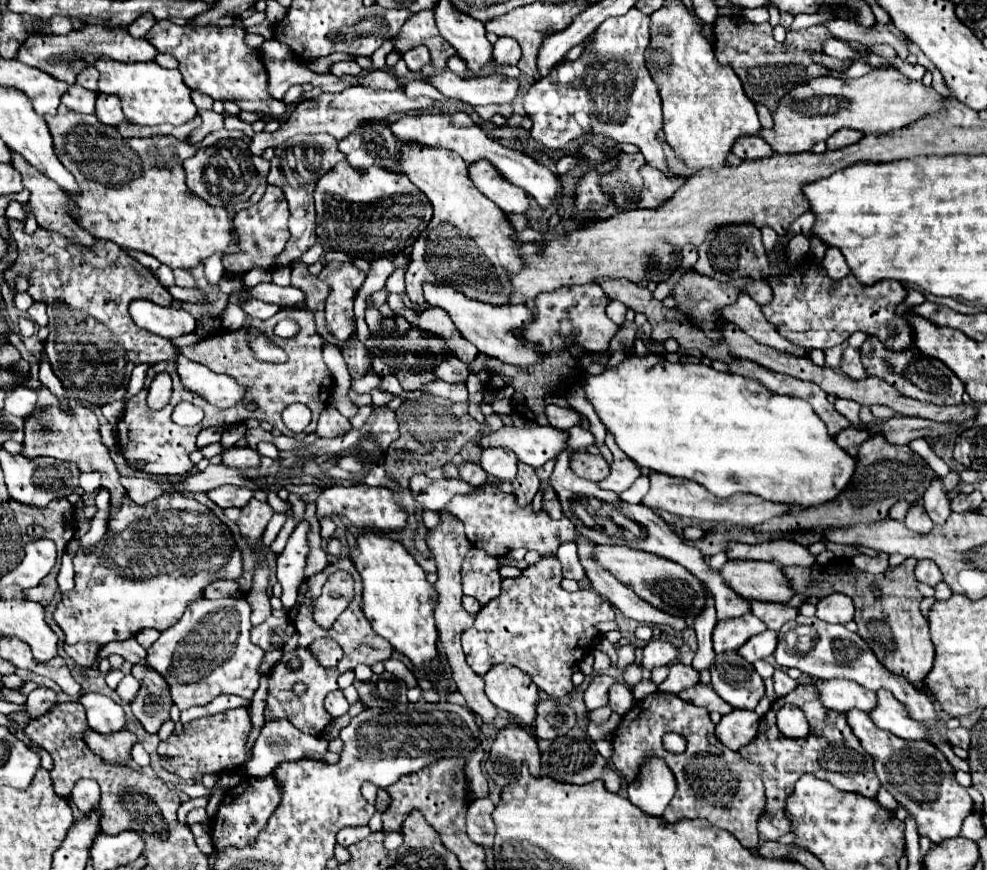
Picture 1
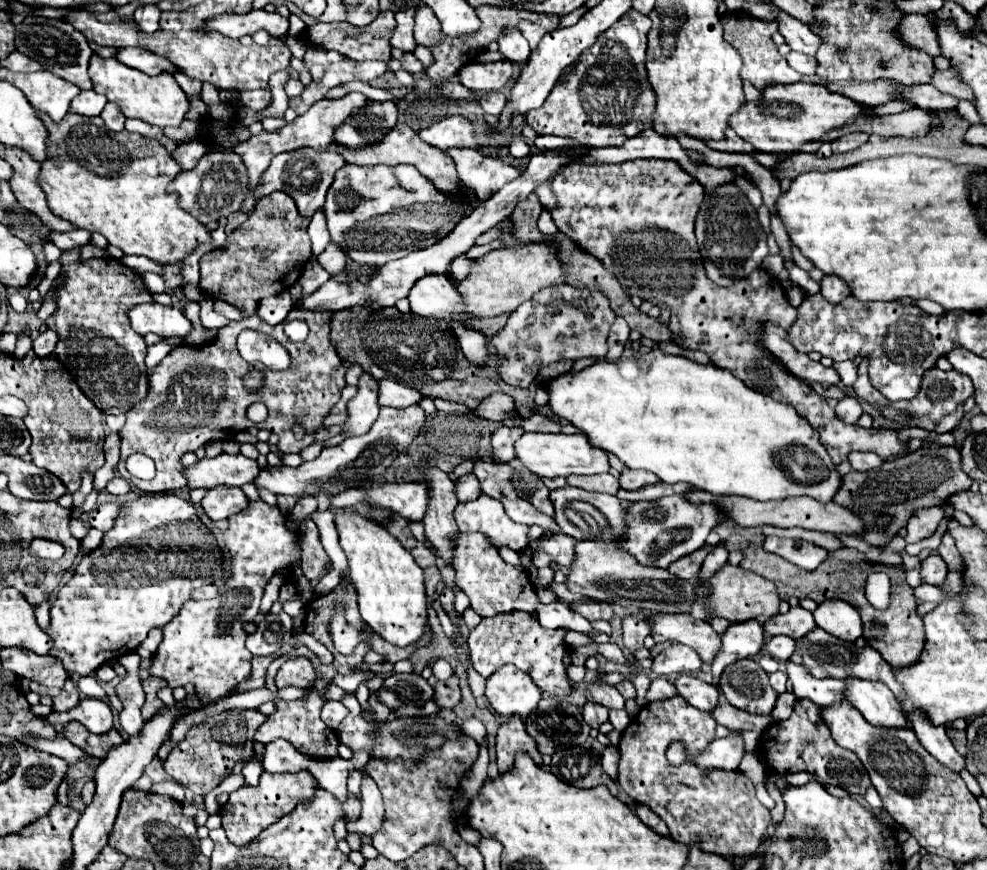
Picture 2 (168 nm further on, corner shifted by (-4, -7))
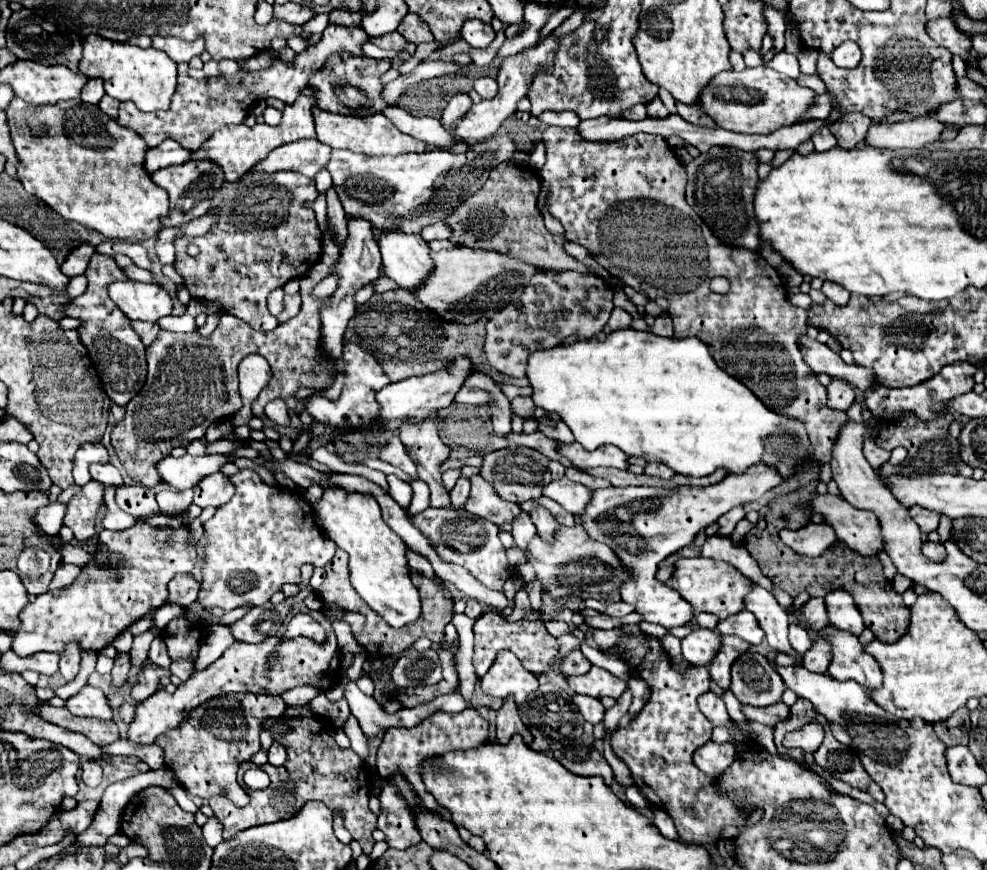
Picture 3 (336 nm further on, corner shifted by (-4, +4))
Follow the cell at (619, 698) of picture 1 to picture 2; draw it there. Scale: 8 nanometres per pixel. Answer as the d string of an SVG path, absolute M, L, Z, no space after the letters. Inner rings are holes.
M604 670L596 672L596 678L586 688L586 700L592 700L606 708L624 708L624 698L616 690L616 686L604 682L604 676L606 676Z

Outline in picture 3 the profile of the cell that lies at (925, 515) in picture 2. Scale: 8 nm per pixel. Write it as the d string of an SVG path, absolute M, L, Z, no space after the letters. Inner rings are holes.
M920 505L910 507L910 517L918 523L920 531L924 531L924 533L934 531L938 527L938 519L940 519L938 513L934 513L934 511L926 509L926 507L920 507Z

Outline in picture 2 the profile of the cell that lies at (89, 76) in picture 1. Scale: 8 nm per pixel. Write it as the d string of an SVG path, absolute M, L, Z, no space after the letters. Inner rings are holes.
M26 18L22 24L16 26L16 50L38 60L44 70L52 72L58 78L64 78L72 84L76 84L80 90L90 90L92 82L88 76L88 60L92 56L90 44L86 36L78 30L74 30L70 24L62 20L40 20L40 18Z

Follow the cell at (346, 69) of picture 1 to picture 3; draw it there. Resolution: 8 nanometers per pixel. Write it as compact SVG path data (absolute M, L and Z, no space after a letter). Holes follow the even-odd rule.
M328 25L326 31L322 33L322 39L318 41L318 45L308 47L304 53L296 55L294 67L286 67L278 59L276 65L264 73L240 71L236 75L218 75L218 77L208 77L208 79L200 79L200 81L192 79L186 73L184 75L180 73L178 75L178 89L174 95L174 105L170 105L168 111L142 113L142 111L134 109L134 105L130 105L130 101L126 101L126 105L120 105L118 123L122 127L128 127L128 129L134 129L136 133L140 133L148 147L156 147L164 139L174 139L184 149L196 151L222 125L242 123L246 117L246 109L250 109L250 105L256 99L276 97L276 99L284 101L286 105L292 105L296 101L296 97L308 87L308 79L326 67L326 61L330 55L350 53L350 55L360 57L360 55L364 55L362 43L368 43L368 41L370 41L370 37L362 29L342 29L342 27Z

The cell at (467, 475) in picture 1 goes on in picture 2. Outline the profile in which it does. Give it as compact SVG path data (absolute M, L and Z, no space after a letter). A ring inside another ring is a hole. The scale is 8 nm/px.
M466 474L462 478L456 480L456 496L458 496L458 502L470 502L474 498L478 498L482 494L480 490L480 482L474 474Z

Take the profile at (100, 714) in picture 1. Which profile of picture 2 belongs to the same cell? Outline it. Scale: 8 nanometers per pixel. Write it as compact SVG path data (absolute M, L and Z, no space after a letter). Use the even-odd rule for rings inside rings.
M82 698L80 704L76 708L72 708L70 712L52 712L50 716L46 716L46 720L52 726L60 726L60 724L76 720L76 722L84 724L88 728L88 732L104 734L112 728L112 710L102 700Z

